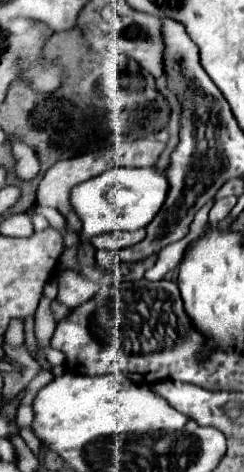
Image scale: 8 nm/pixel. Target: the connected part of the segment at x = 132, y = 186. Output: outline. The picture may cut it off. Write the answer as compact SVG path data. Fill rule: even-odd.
M116 166L96 178L90 178L70 192L70 202L82 220L80 241L86 242L98 234L114 230L140 230L154 220L154 214L162 208L170 184L166 184L164 168L124 168Z

